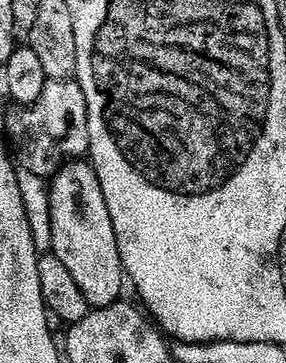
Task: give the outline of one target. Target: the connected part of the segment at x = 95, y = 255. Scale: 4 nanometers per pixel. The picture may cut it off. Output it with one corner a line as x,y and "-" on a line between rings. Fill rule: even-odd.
68,160
52,175
47,187
49,196
49,218
52,221
51,253
66,266
75,284
81,289
82,296
88,301
89,307
99,308
111,306
121,301
120,294
126,287
124,265
118,252
118,240
114,236
114,226
110,220
110,212
106,208
106,200
102,196
100,178
87,161

